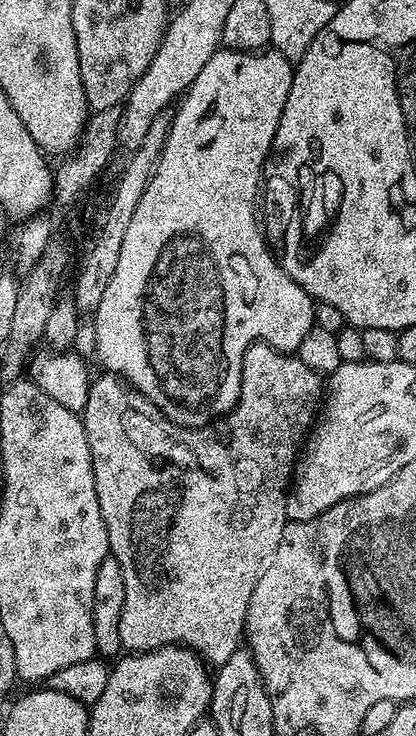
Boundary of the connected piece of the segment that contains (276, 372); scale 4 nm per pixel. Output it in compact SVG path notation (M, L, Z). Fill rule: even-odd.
M263 342L251 344L246 350L244 361L242 362L242 382L240 383L240 397L236 403L236 407L228 411L227 416L214 420L210 424L205 424L203 428L184 428L181 424L176 424L170 418L166 418L162 414L162 410L158 410L158 406L154 406L154 402L150 402L142 395L137 388L132 387L127 380L115 374L100 374L100 377L93 379L88 385L88 397L86 398L86 406L82 413L84 421L84 429L86 430L86 442L90 442L90 458L92 459L92 469L94 470L94 486L98 490L98 506L102 510L102 522L106 526L106 534L108 535L108 551L111 556L118 558L118 566L122 566L122 579L126 582L126 602L122 602L122 649L129 653L149 652L155 648L161 648L167 644L182 644L186 648L191 648L197 652L209 665L218 666L222 662L226 662L226 658L230 658L230 654L234 654L236 649L241 647L242 641L245 639L244 623L246 622L246 614L250 606L250 594L254 594L254 586L258 582L258 578L264 572L264 566L271 560L272 556L278 550L280 540L282 538L282 530L289 518L286 514L286 493L288 485L292 479L292 469L298 459L298 449L303 445L317 415L318 409L322 404L322 376L315 372L310 366L306 366L296 354L287 352L279 352L277 348L272 348Z

